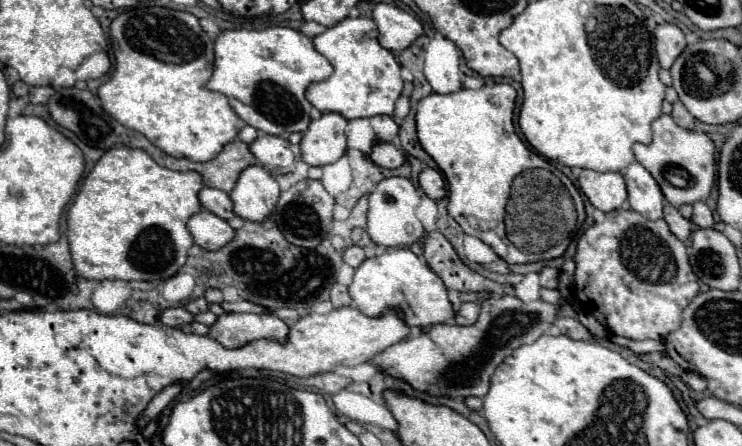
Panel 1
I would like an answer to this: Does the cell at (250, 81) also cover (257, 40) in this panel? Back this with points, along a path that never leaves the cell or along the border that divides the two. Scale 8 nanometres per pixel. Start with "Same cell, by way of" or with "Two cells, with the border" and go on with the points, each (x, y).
Same cell, by way of (246, 58)

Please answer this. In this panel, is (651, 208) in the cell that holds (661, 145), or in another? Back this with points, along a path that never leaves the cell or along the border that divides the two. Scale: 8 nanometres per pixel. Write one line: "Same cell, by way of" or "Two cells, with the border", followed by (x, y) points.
Two cells, with the border (636, 162), (639, 162), (646, 168), (652, 175), (652, 178), (656, 180), (656, 184), (658, 184), (664, 195), (665, 203)

